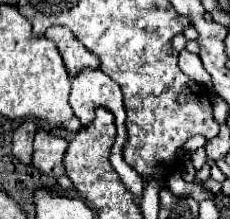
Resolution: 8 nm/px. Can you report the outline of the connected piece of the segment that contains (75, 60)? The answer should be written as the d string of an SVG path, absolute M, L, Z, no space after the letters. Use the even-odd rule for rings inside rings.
M53 26L45 32L45 36L49 40L55 42L63 62L65 62L65 70L71 78L75 78L81 70L85 68L99 68L99 58L95 54L91 54L75 36L71 30L63 28L63 26Z

